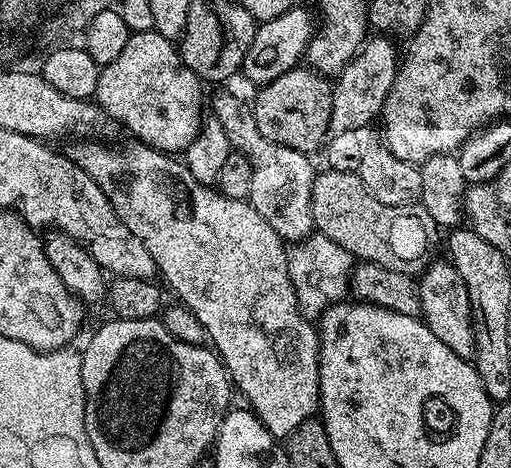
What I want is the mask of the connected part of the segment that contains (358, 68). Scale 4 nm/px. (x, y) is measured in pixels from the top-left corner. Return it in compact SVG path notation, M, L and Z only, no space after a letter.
M377 33L366 38L360 51L354 56L347 66L336 76L333 87L333 108L329 130L334 135L344 131L361 131L369 121L380 114L389 96L391 85L397 76L399 66L399 51L393 48L394 40L384 34Z

